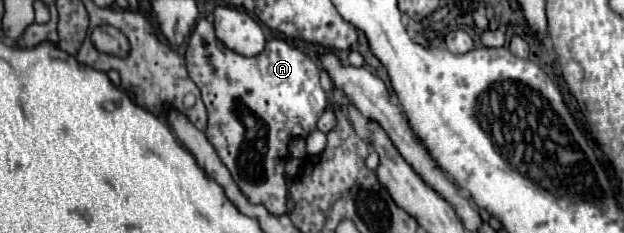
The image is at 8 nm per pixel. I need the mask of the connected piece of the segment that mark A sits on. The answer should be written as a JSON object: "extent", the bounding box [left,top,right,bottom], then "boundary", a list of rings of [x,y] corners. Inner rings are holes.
{"extent":[186,18,326,216],"boundary":[[[202,18],[198,20],[186,48],[186,64],[192,82],[200,88],[204,106],[208,110],[208,128],[206,136],[216,148],[220,160],[232,172],[232,178],[238,182],[240,190],[252,204],[264,204],[274,216],[286,214],[288,206],[288,188],[284,178],[284,162],[288,158],[288,142],[294,136],[308,136],[316,128],[316,120],[326,108],[326,94],[320,86],[320,68],[318,64],[298,48],[286,44],[284,40],[270,40],[260,52],[260,56],[240,56],[230,48],[224,48],[214,34],[214,26]]]}

